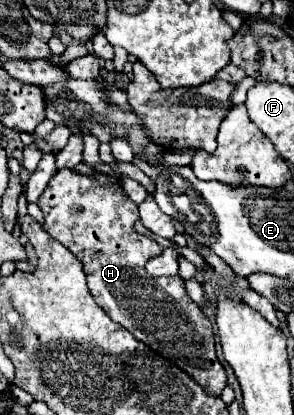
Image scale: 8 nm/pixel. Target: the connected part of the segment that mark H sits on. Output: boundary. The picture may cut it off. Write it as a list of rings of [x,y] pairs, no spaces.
[[[61,168],[49,180],[37,206],[43,210],[49,236],[83,262],[87,286],[109,318],[199,380],[207,394],[219,396],[227,384],[227,376],[215,356],[213,326],[189,298],[185,282],[179,276],[155,278],[145,272],[145,262],[159,256],[163,248],[153,238],[135,232],[133,224],[139,218],[137,204],[129,200],[119,180],[111,176],[111,184],[103,186],[95,178]]]

